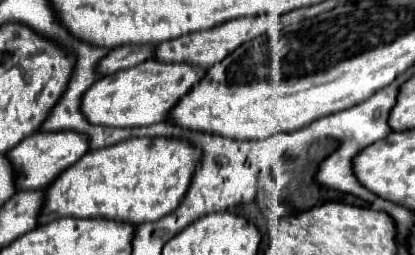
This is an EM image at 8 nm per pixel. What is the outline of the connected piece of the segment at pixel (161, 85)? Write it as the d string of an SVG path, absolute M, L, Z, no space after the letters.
M145 60L129 70L121 70L99 78L81 100L81 114L89 124L109 126L109 128L139 128L163 122L169 110L187 94L195 82L205 76L205 70L189 64L159 64Z

